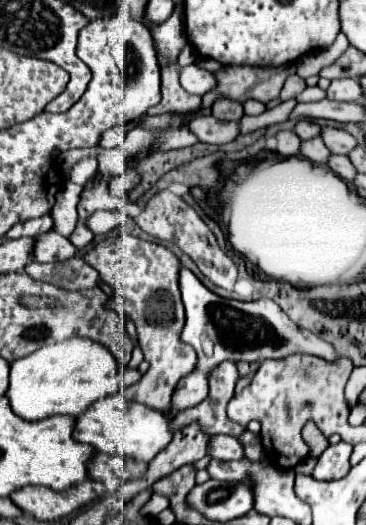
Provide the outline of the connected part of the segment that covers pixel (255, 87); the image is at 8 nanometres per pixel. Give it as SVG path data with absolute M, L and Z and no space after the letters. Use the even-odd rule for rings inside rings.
M226 66L220 72L216 72L218 86L216 90L204 94L202 108L212 106L212 102L222 94L228 98L244 103L247 99L256 99L260 102L268 102L278 98L282 82L286 80L288 66L272 66L259 68L251 66ZM270 90L270 96L268 96Z

